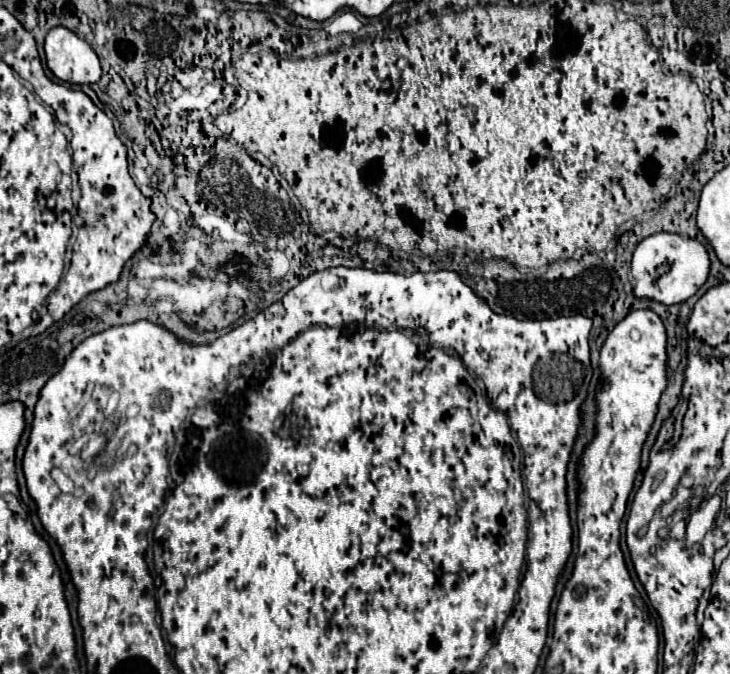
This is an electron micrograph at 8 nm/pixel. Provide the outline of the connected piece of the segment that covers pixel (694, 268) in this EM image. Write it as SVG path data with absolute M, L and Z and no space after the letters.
M653 234L637 244L631 260L631 274L637 278L633 294L661 304L681 304L691 298L709 276L709 254L697 240L679 234Z

